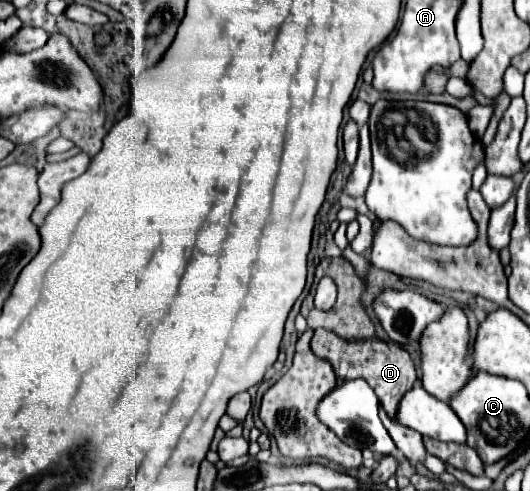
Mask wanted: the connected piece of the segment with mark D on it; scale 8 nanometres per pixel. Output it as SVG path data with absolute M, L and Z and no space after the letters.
M316 330L310 342L310 348L314 354L320 358L328 360L336 372L336 378L340 384L352 380L352 378L364 378L380 398L380 404L384 406L386 414L396 420L398 404L402 396L414 388L418 376L416 376L416 366L410 358L410 354L400 348L398 344L388 344L388 348L382 352L376 344L376 340L342 340L336 334L328 330Z

